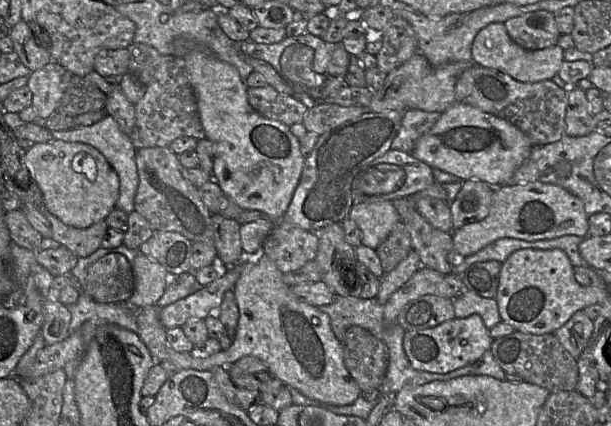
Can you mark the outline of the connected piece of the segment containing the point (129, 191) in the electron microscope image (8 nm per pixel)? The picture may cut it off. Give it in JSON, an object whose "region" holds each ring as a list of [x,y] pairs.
{"region":[[[106,114],[103,119],[94,125],[65,131],[49,131],[49,133],[55,140],[85,143],[99,151],[119,178],[119,196],[115,208],[128,214],[134,211],[134,198],[139,182],[135,161],[136,149],[130,141],[130,136],[121,131],[113,117]]]}

